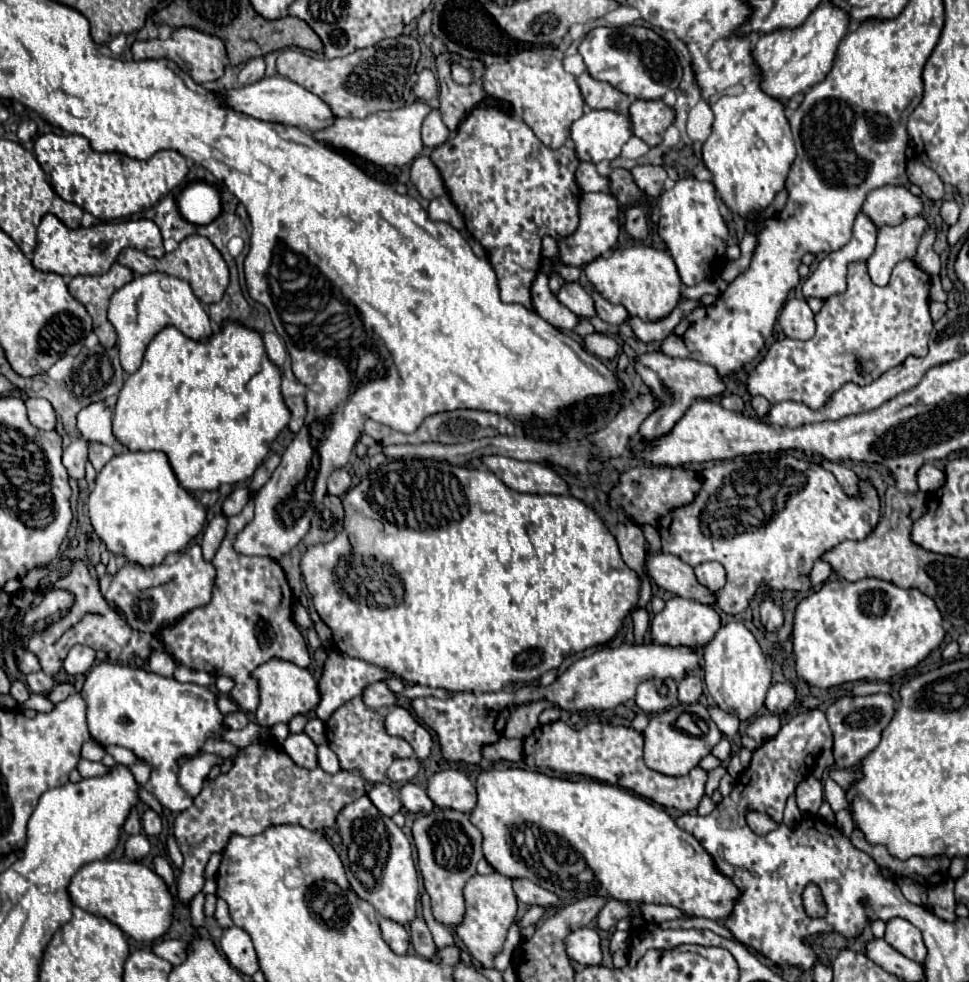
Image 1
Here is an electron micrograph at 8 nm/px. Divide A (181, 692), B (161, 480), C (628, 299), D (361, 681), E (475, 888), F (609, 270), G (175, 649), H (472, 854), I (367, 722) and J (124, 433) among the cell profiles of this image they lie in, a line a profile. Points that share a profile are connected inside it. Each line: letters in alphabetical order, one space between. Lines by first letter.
A
B
C F
D
E
G
H
I
J

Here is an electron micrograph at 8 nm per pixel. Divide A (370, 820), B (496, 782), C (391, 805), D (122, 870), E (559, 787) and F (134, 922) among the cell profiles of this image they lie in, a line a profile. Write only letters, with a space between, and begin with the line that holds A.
A
B E
C
D F

